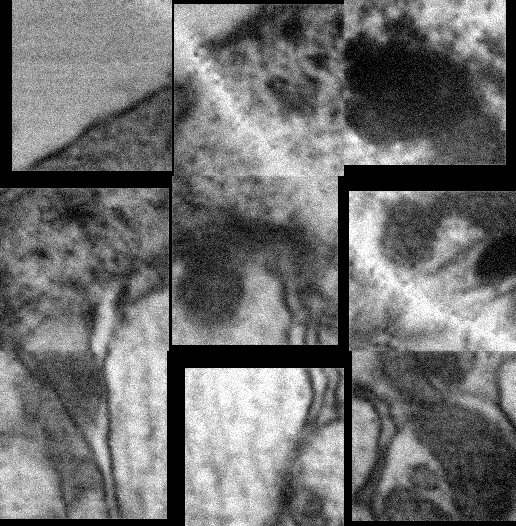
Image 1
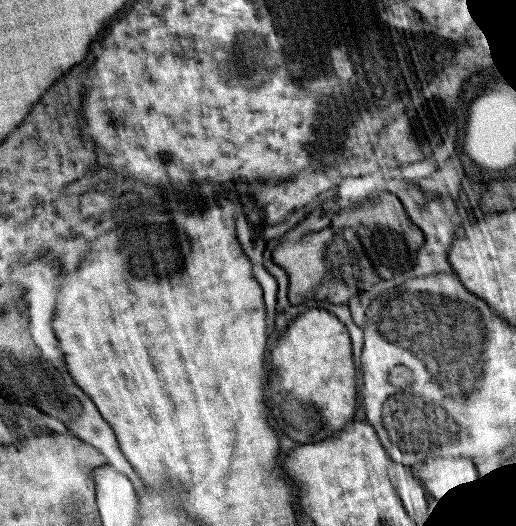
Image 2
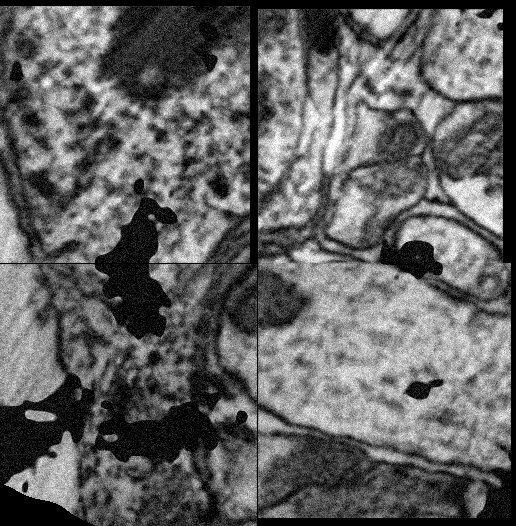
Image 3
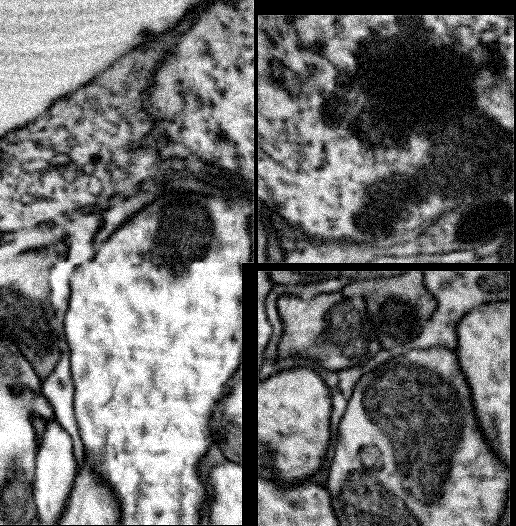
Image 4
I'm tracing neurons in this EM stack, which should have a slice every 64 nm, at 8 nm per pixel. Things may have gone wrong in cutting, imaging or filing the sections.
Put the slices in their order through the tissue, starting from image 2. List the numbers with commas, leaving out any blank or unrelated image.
2, 4, 1, 3

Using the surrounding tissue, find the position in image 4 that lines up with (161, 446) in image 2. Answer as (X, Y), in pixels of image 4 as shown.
(109, 413)

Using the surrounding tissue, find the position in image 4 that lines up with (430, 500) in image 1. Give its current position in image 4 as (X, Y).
(379, 483)

